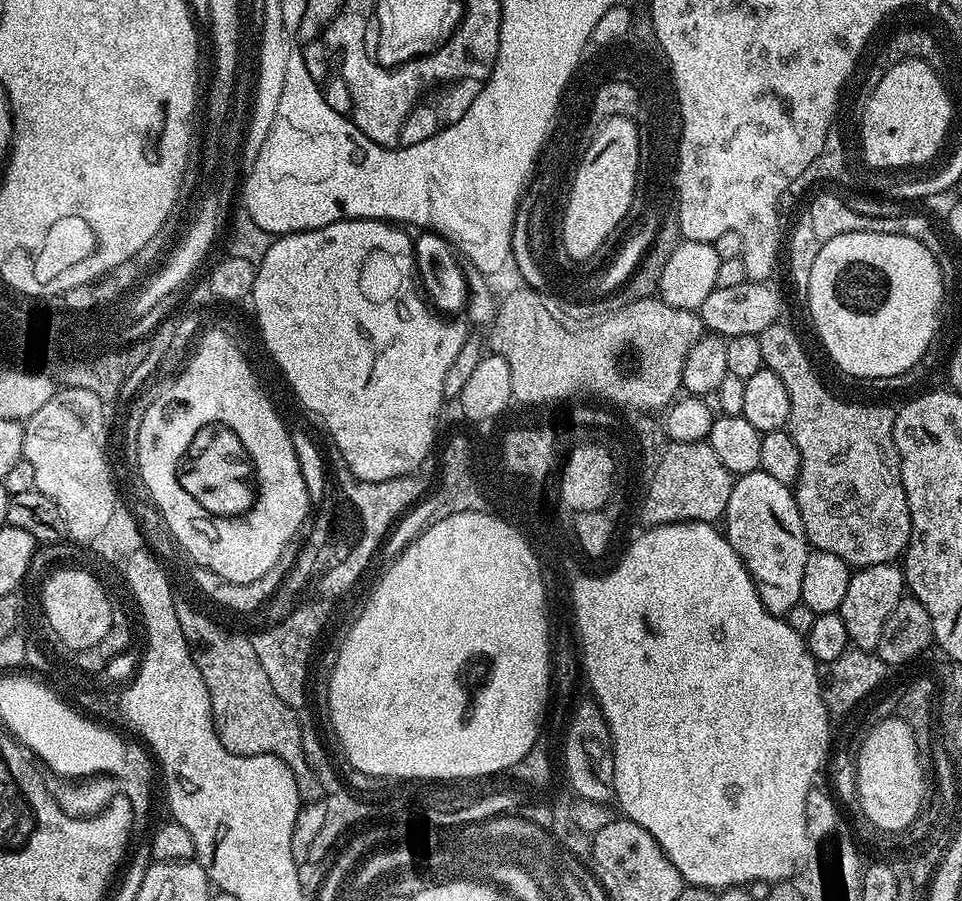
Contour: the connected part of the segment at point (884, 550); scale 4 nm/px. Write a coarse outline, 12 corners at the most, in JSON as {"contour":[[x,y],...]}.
{"contour":[[788,324],[790,394],[808,543],[853,569],[912,533],[896,412],[839,400]]}

